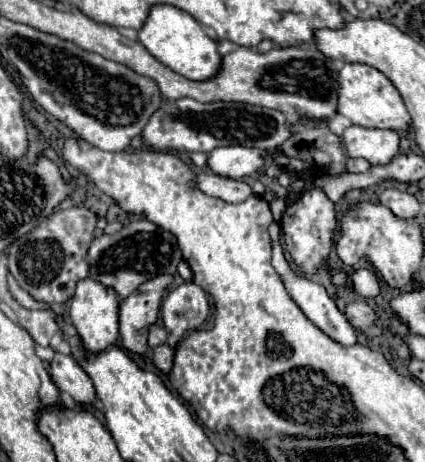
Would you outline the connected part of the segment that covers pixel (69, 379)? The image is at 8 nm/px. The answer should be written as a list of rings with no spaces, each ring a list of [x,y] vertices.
[[[57,352],[49,366],[49,374],[51,374],[53,382],[59,386],[59,390],[71,394],[79,404],[91,406],[97,400],[93,380],[77,364],[77,360],[73,356],[65,356],[65,354]]]

